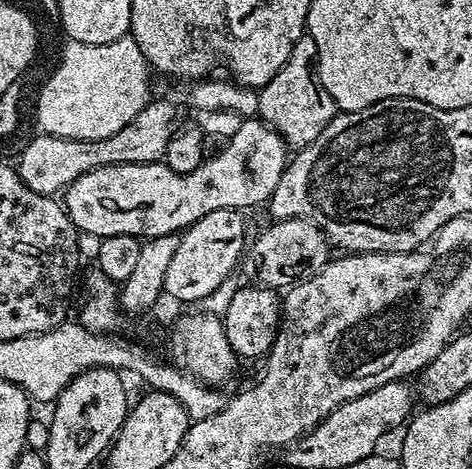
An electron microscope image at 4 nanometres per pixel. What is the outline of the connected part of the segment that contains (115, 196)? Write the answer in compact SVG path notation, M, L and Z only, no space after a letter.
M246 119L242 126L230 137L230 142L215 157L207 156L200 167L191 173L177 173L165 163L152 165L105 165L96 167L96 171L88 171L80 175L64 191L64 208L66 214L79 234L91 233L94 239L116 235L134 236L147 239L164 236L169 233L181 234L190 228L204 215L221 209L247 211L253 205L269 202L272 191L276 191L276 183L280 183L280 175L288 164L288 146L282 136L270 128L261 119Z

